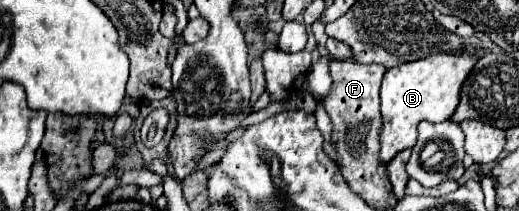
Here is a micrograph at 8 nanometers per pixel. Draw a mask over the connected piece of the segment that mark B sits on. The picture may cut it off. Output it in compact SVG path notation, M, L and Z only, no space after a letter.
M471 50L471 54L433 54L423 60L407 62L395 68L389 68L383 76L381 84L381 150L379 150L379 162L389 164L395 154L399 154L405 148L413 148L417 142L417 124L421 120L429 122L443 122L449 120L455 112L455 106L459 104L459 90L465 82L467 74L475 66L477 50Z

